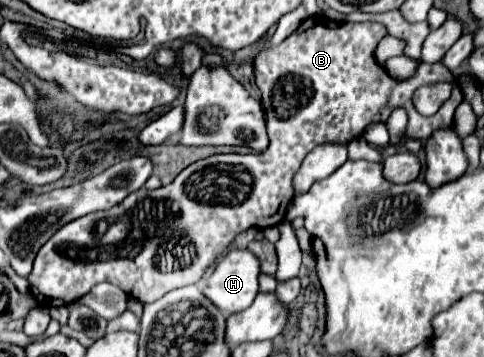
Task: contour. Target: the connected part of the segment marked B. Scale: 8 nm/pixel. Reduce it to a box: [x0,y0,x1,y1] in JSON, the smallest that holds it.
[28,17,464,307]

